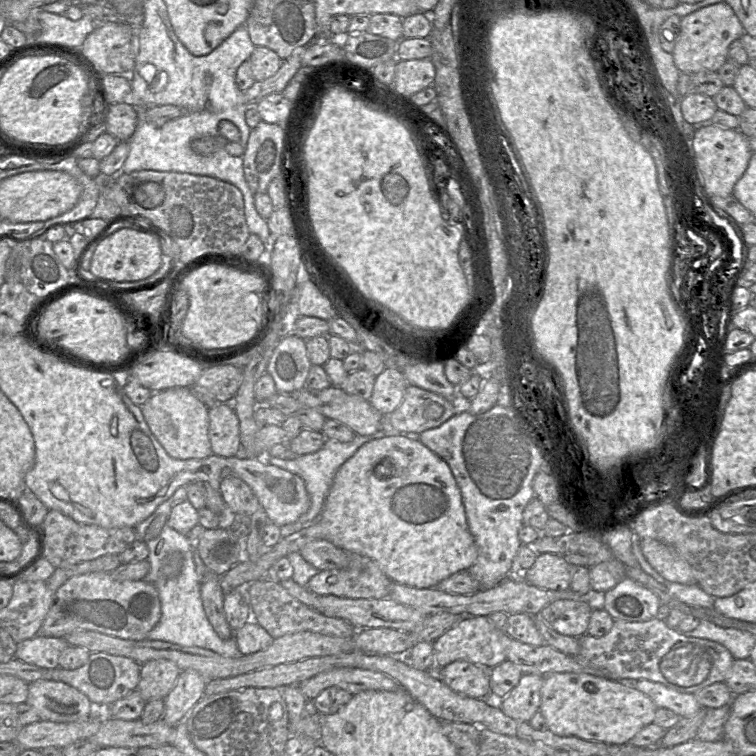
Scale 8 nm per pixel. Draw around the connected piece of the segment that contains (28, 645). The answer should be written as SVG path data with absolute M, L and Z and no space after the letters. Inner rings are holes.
M36 635L17 644L14 658L44 669L55 669L59 667L60 653L68 646L64 638Z

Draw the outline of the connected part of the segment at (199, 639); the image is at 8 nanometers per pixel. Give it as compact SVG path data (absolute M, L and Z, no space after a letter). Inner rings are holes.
M180 486L148 518L134 527L135 539L146 543L149 549L146 560L150 564L150 570L142 580L156 588L161 604L161 617L146 639L205 648L225 657L238 658L243 654L238 650L234 635L226 640L221 639L203 608L200 586L209 569L188 539L189 532L198 522L198 510L189 502L186 486Z

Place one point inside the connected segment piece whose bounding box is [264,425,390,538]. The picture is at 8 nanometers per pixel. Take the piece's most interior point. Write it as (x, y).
(317, 469)

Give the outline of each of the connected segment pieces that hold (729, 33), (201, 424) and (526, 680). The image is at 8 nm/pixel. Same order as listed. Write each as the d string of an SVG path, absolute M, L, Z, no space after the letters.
M722 1L702 7L681 17L680 33L672 51L674 63L681 73L703 70L717 72L726 62L729 45L745 33L741 22L729 4Z
M173 387L153 392L139 407L151 432L170 457L187 460L206 458L212 454L208 436L209 409L188 387Z
M523 674L519 683L501 700L498 706L509 717L529 722L539 710L544 676Z

